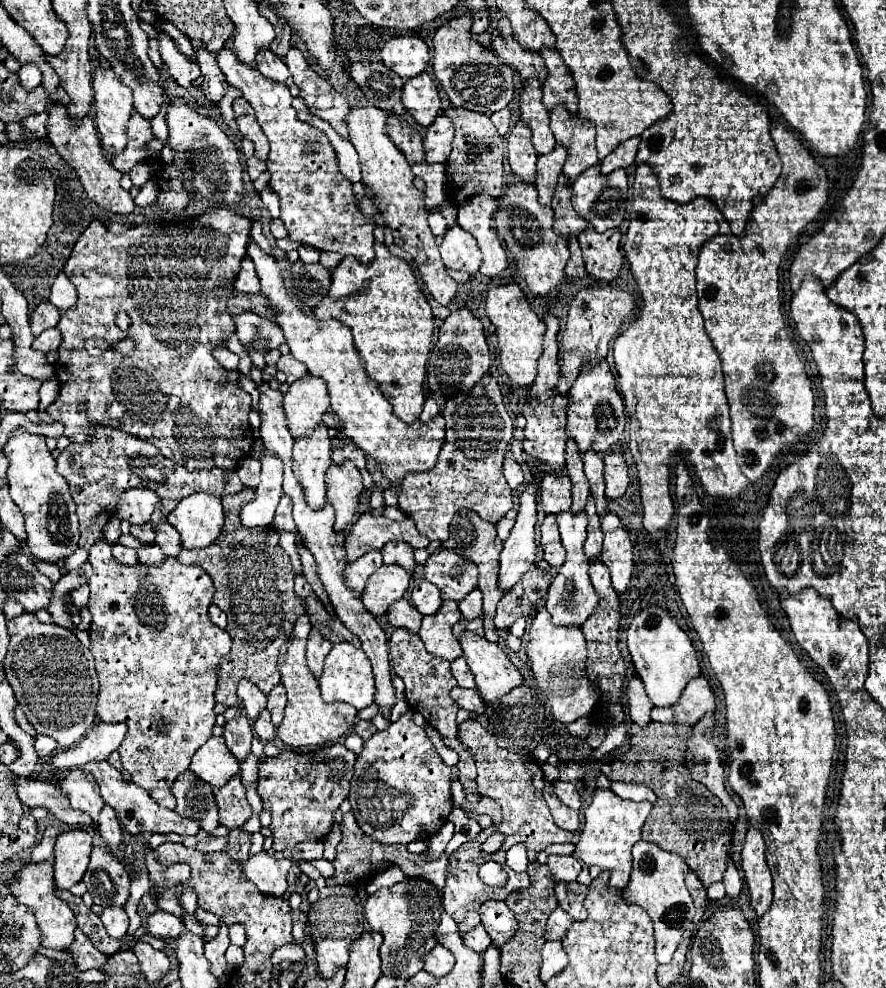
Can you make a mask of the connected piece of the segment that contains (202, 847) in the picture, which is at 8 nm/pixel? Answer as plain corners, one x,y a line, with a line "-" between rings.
228,836
215,837
212,839
203,839
197,845
196,848
203,852
222,851
226,847

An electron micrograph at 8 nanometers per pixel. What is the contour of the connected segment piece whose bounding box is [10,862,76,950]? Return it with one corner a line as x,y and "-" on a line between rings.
38,862
38,864
24,864
12,886
10,886
10,892
12,896
24,904
26,908
30,908
36,916
36,924
42,932
42,946
46,948
54,948
54,950
66,950
70,946
70,942
74,940
74,930
76,930
76,918
74,918
74,912
70,910
70,906
60,900
54,892
54,878
52,878
52,870
54,870
54,864
52,862

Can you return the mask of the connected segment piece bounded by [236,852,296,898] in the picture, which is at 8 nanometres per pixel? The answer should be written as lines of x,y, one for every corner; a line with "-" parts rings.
266,852
250,854
246,860
236,860
238,868
246,874
250,882
258,886
262,894
268,896
284,896
286,894
286,876
288,870
296,864
286,858
272,858

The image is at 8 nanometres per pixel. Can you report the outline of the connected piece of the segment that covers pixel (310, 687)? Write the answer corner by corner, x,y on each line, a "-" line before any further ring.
306,614
298,616
296,622
294,622
292,636
282,646
280,656
278,656
278,672
280,672
282,684
286,688
288,704
286,704
286,710
284,710
282,724
276,728
276,736
290,748
334,744
342,736
352,732
352,728
356,724
356,716
358,716
358,710
354,706
350,706
350,704
342,704
342,702
326,704
322,700
318,682
316,682
316,678
312,678
312,674
310,674
310,670
306,666
306,658
304,658
306,640
308,640
310,630
312,630
312,624
310,624
308,616

